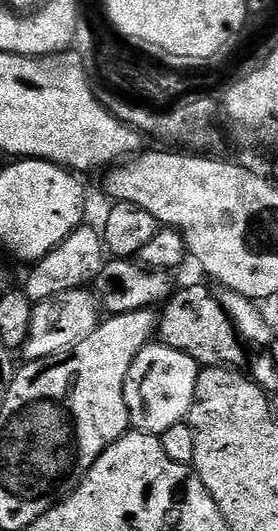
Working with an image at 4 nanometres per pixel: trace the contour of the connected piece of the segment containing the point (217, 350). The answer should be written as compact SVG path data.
M195 283L192 287L183 287L174 292L171 298L162 304L157 315L157 339L169 349L177 349L198 363L200 368L225 367L238 368L245 359L245 348L239 342L231 318L225 313L216 292L210 286L202 287Z

